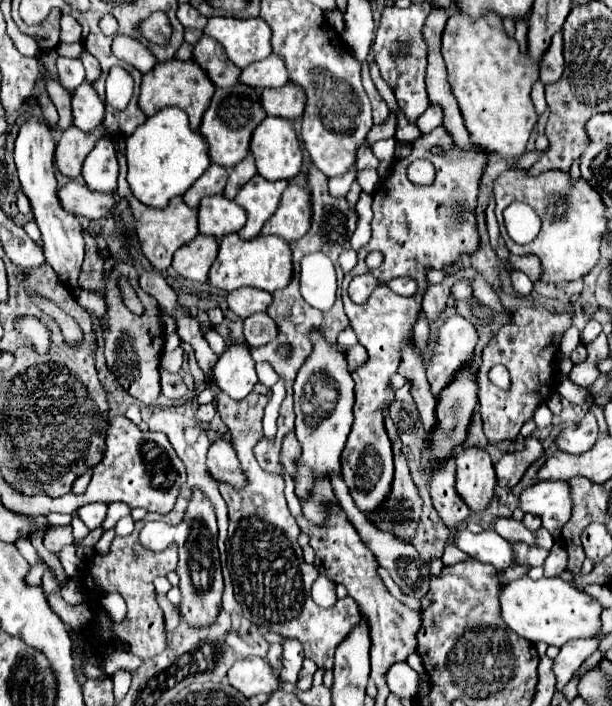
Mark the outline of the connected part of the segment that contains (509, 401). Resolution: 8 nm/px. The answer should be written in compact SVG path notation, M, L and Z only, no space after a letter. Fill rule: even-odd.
M517 308L511 312L507 324L491 338L487 348L481 356L481 366L477 372L477 386L479 386L479 404L481 404L481 418L483 430L489 442L499 440L513 440L521 426L529 422L535 414L535 408L551 396L551 392L559 384L559 374L555 368L555 350L561 342L565 330L573 324L573 314L569 312L549 312L545 308ZM493 364L503 364L509 370L511 386L509 390L495 388L487 372Z

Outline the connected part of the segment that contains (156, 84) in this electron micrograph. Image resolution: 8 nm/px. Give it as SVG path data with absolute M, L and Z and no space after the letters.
M167 60L167 62L157 64L149 74L143 76L139 106L147 116L153 116L155 112L159 112L165 106L177 106L187 112L189 126L193 130L197 130L201 124L201 118L213 98L213 92L215 92L215 84L209 80L209 76L205 76L205 70L201 66L197 66L195 60L185 60L185 62Z

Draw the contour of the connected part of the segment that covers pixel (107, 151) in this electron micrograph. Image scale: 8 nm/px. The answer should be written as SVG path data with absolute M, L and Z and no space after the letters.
M101 140L87 156L81 172L85 184L97 192L113 192L117 188L119 164L111 140Z

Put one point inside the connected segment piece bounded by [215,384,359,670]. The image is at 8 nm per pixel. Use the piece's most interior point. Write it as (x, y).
(272, 581)

